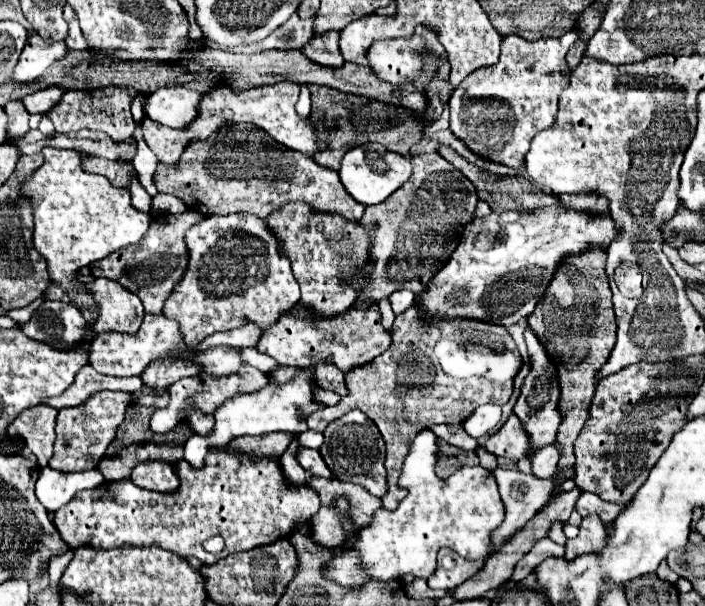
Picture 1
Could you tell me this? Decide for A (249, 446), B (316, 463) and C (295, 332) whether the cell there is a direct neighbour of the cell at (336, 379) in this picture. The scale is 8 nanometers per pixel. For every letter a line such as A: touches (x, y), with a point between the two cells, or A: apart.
A: apart
B: apart
C: touches (334, 365)

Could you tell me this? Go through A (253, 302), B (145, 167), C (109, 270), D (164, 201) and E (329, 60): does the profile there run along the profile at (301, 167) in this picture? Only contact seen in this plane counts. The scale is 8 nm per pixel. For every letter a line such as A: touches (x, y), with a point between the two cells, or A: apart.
A: touches (237, 213)
B: touches (154, 181)
C: touches (197, 210)
D: touches (175, 196)
E: apart

